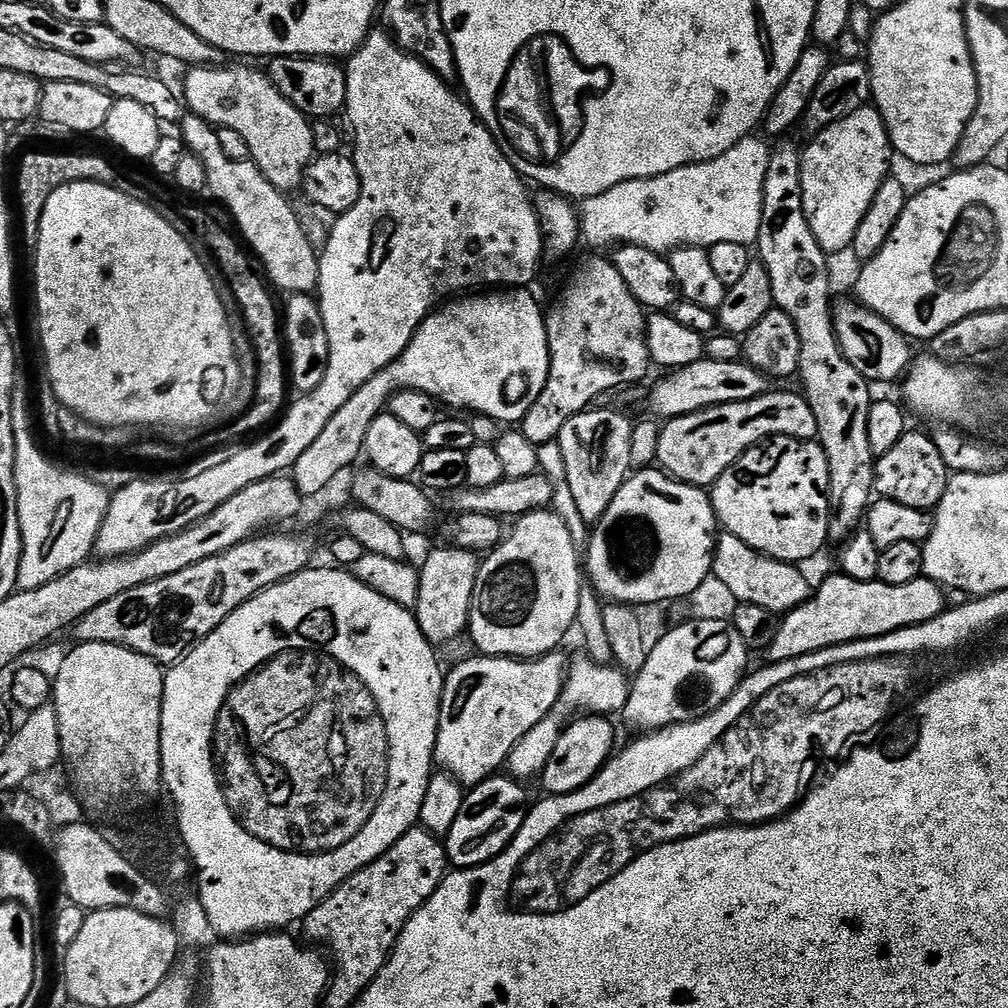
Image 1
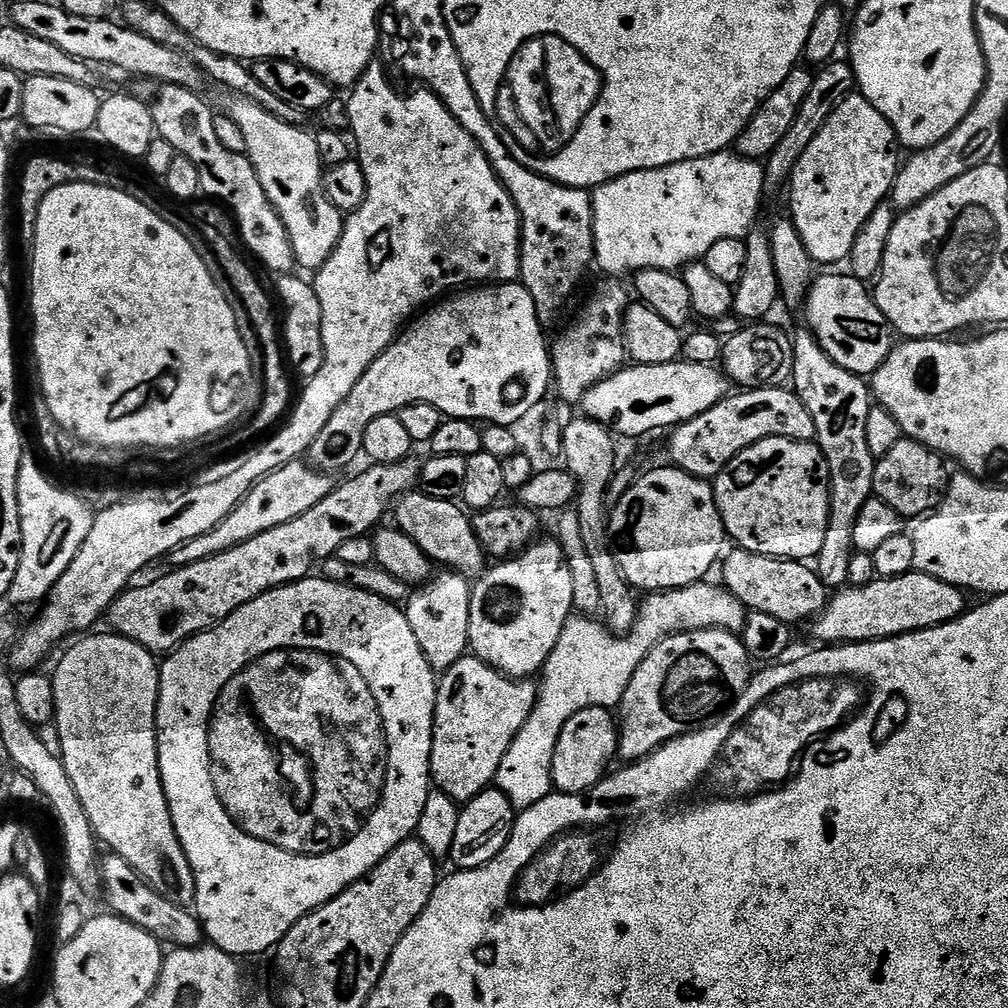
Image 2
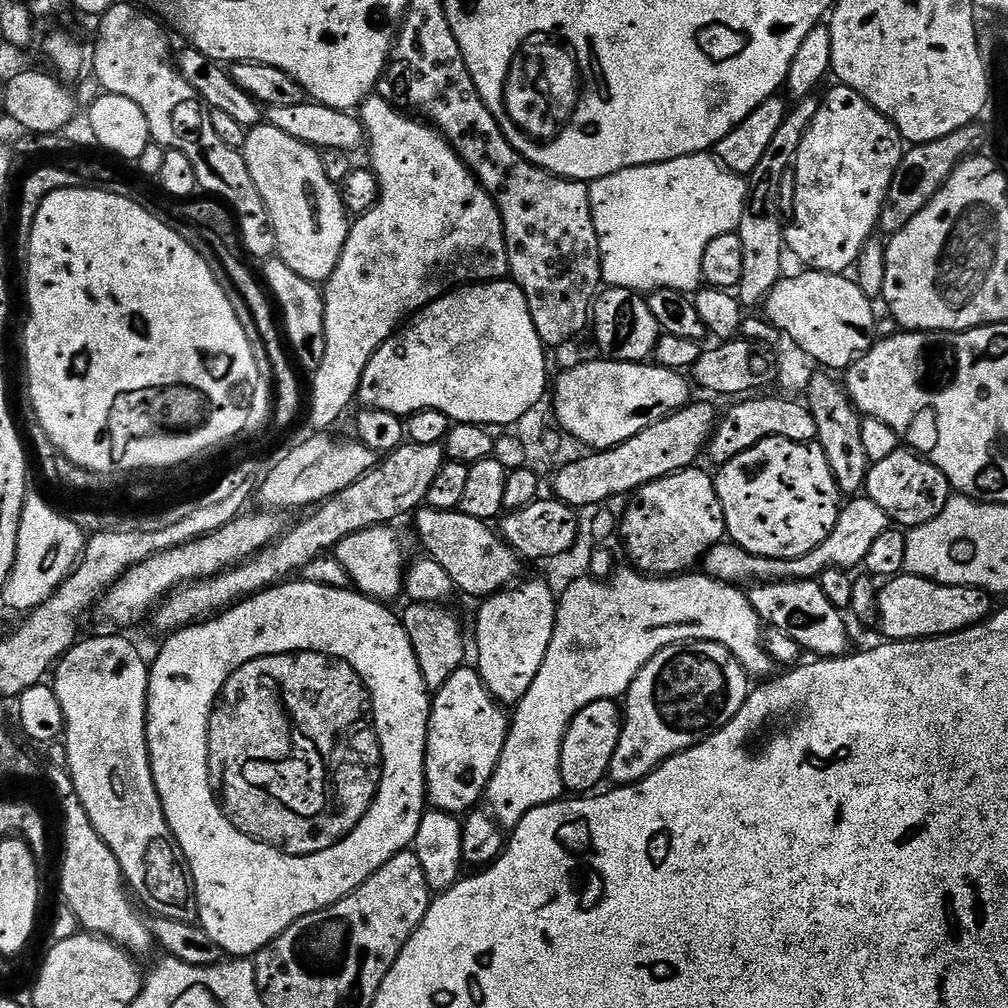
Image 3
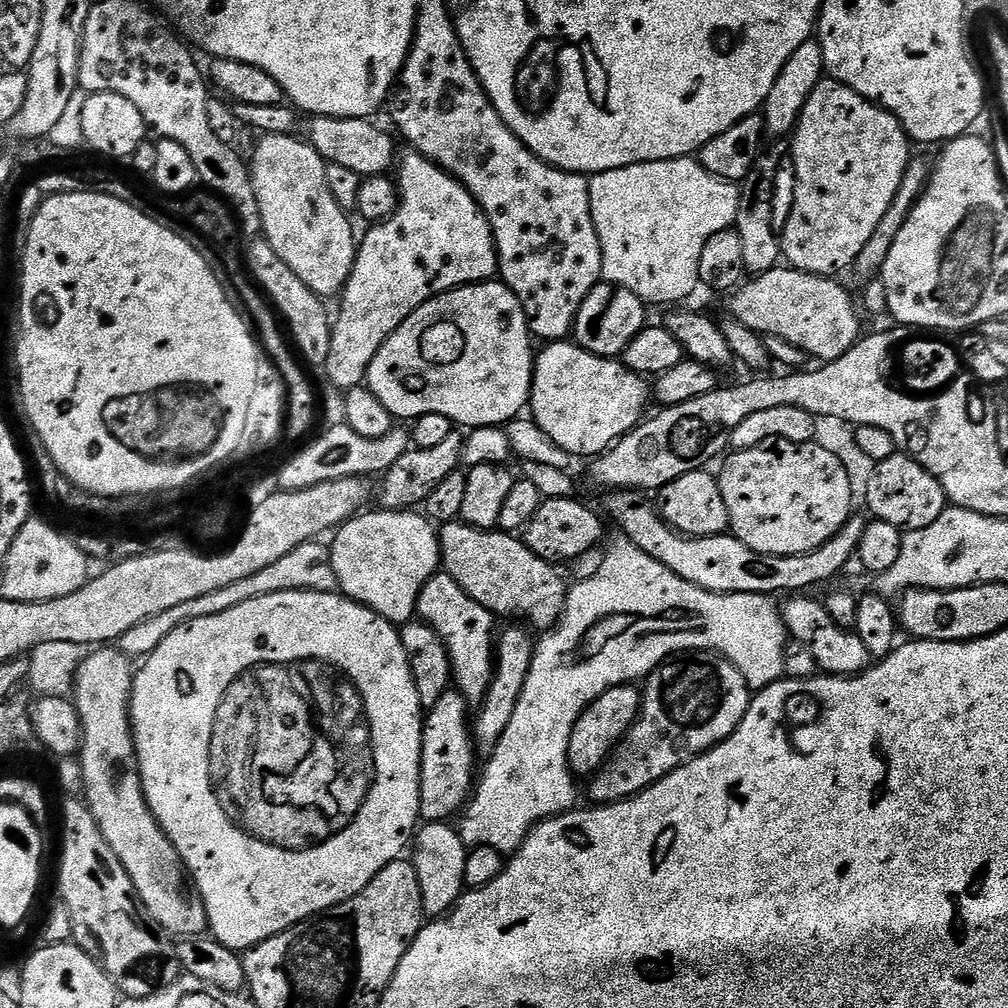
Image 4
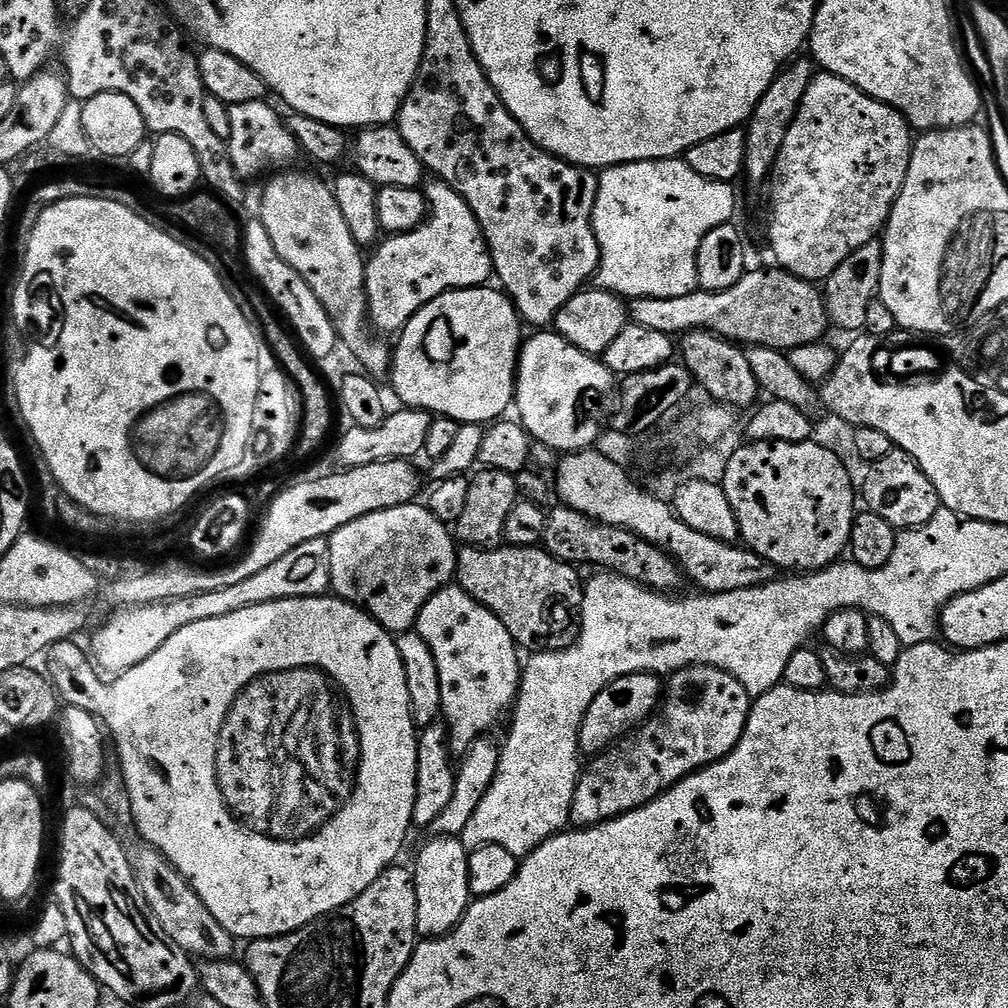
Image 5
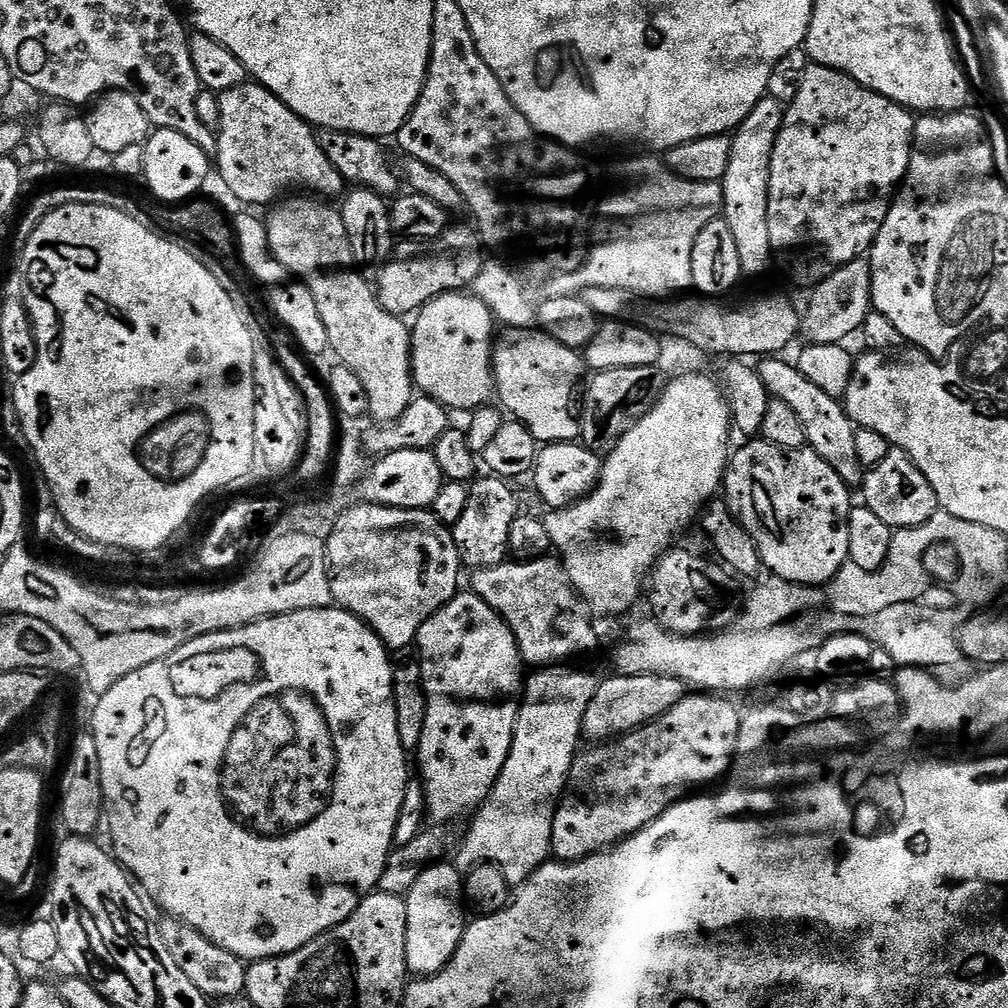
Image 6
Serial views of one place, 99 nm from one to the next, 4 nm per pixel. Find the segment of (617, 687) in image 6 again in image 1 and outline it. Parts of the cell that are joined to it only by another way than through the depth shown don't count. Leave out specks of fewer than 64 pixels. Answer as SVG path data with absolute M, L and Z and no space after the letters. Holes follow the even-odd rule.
M584 714L581 717L581 720L576 720L573 724L571 721L561 731L558 742L550 754L550 762L546 762L542 781L544 780L545 788L543 791L549 796L570 794L586 786L614 755L614 749L617 747L616 728L608 721L611 719L604 714Z

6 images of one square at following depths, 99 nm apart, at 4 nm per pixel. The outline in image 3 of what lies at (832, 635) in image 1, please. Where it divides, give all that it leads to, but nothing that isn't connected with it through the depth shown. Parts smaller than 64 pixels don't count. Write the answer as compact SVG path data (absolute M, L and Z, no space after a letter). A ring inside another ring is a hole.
M893 576L879 589L876 602L880 632L885 641L931 640L933 636L949 636L973 628L987 620L994 611L993 597L982 588L957 584L939 584L921 576Z

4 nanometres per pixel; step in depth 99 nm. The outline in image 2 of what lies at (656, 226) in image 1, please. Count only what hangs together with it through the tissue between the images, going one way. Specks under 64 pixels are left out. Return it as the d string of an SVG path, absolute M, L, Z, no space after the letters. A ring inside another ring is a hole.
M732 150L715 152L702 158L694 158L686 162L671 164L665 168L655 168L654 170L638 170L625 176L619 176L613 180L608 180L605 184L600 185L591 193L592 198L592 229L594 230L594 242L596 243L595 263L600 264L600 268L612 278L624 278L624 275L635 274L646 270L647 268L657 268L667 272L676 272L682 270L688 264L694 264L703 261L706 250L714 246L714 242L722 242L722 238L745 239L748 233L757 227L756 215L760 212L760 199L766 196L764 186L764 164L758 160L747 160L745 156L737 154Z

